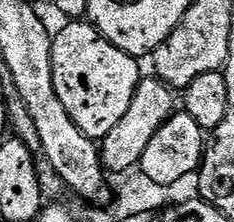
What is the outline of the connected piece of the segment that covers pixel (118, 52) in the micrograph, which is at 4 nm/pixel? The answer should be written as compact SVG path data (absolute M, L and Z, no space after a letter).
M74 20L53 35L50 43L52 80L60 104L72 116L74 123L95 140L101 140L124 120L124 112L132 104L132 96L143 71L138 71L139 59L133 54L113 46L89 21Z

